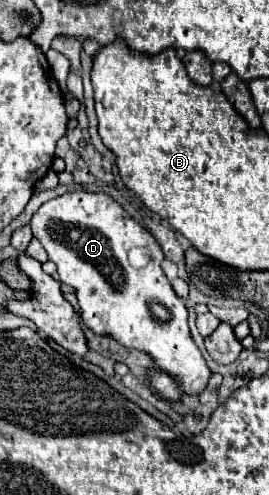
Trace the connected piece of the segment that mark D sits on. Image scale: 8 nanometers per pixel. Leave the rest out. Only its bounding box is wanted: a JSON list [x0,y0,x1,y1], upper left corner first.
[30,190,212,394]

